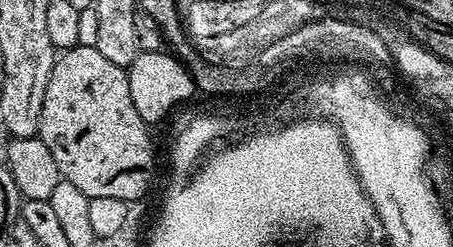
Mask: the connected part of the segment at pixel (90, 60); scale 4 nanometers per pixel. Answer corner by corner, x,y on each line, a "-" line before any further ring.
77,44
57,58
48,79
37,136
47,145
56,161
56,167
68,183
80,187
80,191
84,191
88,198
124,201
124,171
130,169
132,153
130,137
142,135
147,128
148,123
140,119
140,111
136,111
136,103
132,103
132,91
128,91
128,72
123,66
104,59
104,55
100,55
100,51
92,45

